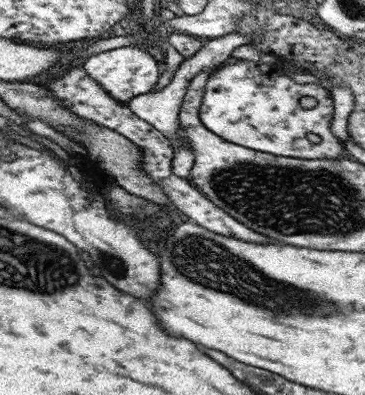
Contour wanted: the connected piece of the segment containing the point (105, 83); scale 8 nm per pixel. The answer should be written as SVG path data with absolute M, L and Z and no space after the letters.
M117 50L103 51L84 59L82 69L95 81L107 95L124 104L127 100L147 93L155 86L159 77L155 59L151 58L146 51Z

